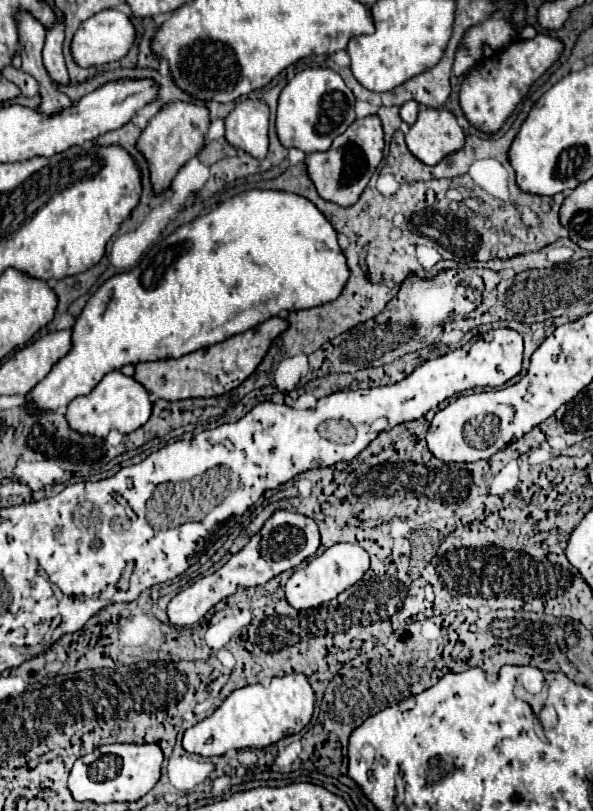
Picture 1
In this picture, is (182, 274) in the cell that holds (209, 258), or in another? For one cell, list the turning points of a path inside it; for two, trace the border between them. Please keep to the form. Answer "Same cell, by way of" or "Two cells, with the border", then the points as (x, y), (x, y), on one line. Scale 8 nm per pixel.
Same cell, by way of (195, 264)

